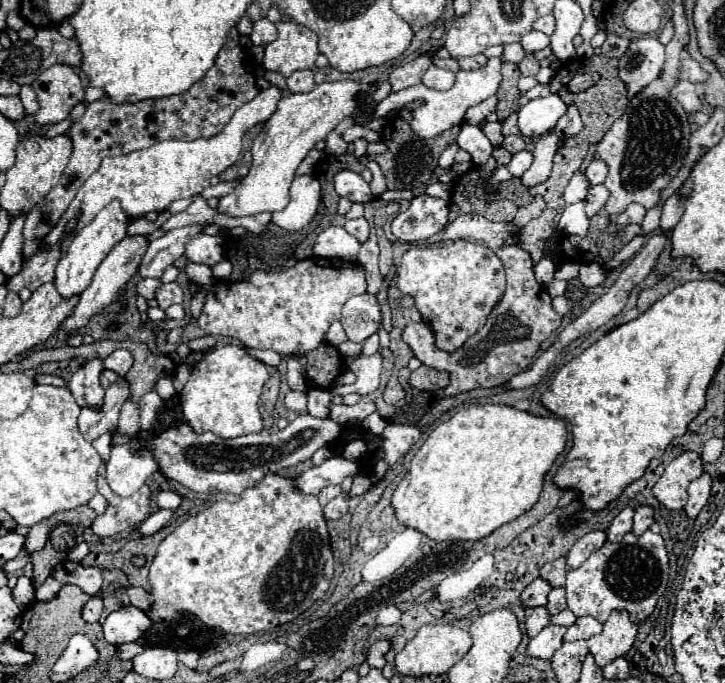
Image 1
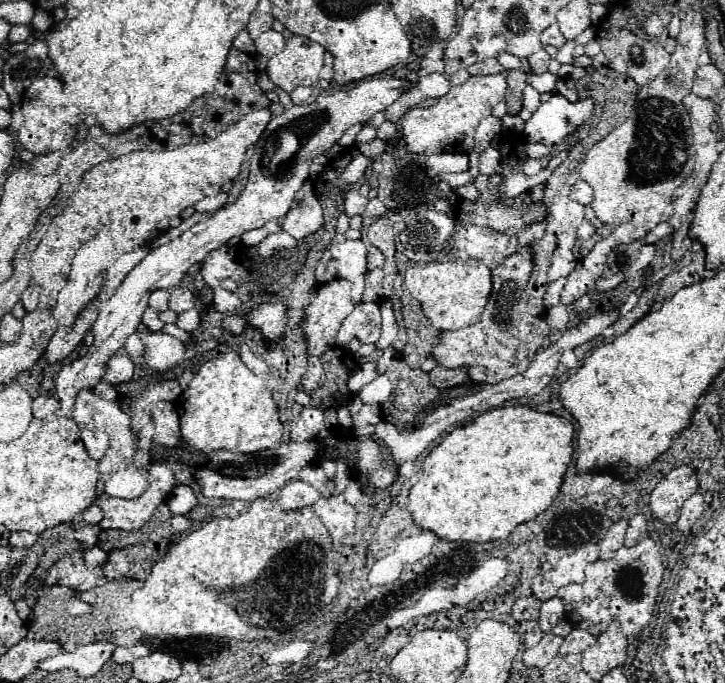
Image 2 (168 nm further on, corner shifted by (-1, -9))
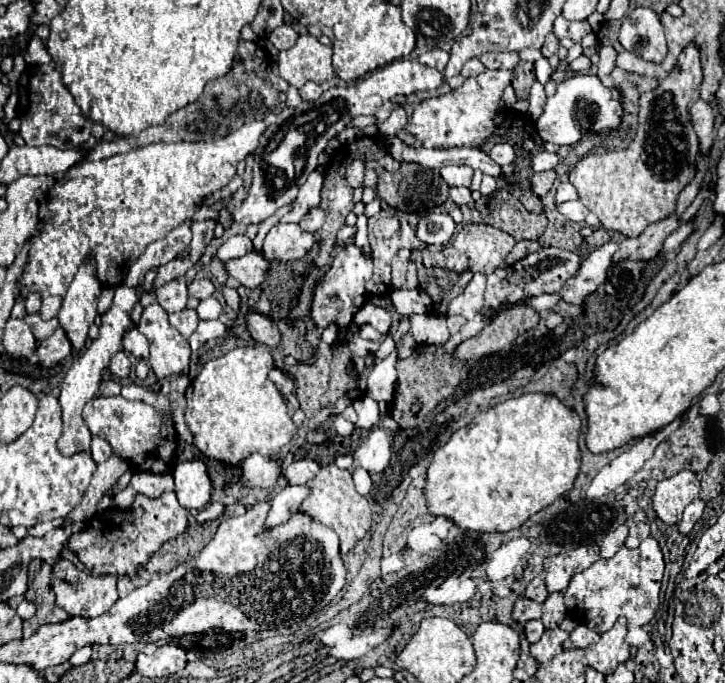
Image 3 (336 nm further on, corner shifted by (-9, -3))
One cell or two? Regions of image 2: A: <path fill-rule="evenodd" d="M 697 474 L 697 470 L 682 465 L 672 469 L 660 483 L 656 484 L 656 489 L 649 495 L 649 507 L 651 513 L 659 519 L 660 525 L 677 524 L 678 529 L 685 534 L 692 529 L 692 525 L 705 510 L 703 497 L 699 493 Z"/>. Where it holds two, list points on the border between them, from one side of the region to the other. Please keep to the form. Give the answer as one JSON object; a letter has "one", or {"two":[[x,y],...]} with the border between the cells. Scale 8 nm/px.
{"A":{"two":[[698,492],[694,492],[681,505],[677,523]]}}

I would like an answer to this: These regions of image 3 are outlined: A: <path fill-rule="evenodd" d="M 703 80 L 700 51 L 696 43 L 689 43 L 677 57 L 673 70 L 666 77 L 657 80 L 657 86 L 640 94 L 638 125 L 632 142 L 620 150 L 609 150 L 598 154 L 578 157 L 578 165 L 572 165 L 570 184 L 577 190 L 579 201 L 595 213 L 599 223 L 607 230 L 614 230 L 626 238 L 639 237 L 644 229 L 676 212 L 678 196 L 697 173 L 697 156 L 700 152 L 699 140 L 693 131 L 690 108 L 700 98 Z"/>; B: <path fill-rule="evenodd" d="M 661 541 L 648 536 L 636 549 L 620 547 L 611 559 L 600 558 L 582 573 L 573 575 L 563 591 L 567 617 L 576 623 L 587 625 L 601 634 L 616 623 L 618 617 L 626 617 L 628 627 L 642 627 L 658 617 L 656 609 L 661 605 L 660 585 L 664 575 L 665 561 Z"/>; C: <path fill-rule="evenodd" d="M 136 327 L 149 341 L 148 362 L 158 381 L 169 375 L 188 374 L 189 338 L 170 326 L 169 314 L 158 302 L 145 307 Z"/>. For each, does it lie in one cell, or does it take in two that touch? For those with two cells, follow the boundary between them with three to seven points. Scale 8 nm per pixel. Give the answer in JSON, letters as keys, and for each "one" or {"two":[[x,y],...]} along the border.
{"A":"one","B":"one","C":"one"}

